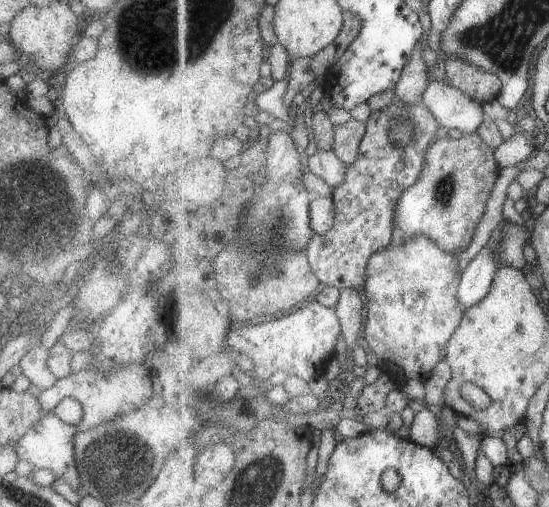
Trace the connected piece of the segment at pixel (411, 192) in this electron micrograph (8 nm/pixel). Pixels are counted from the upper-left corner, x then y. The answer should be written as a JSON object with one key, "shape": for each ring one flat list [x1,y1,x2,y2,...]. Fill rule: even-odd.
{"shape":[[465,133,461,138,455,140,446,136,440,140,435,141,427,152,425,152,425,168,421,172,421,178,407,188,403,192,403,196,397,202,397,210,395,210,395,226,403,232,403,242,411,242,417,240,415,236,425,234,429,236,439,248,444,249,445,252,463,252,466,250,473,234,477,230,477,224,485,212,485,206,491,198,493,186,499,178,501,166,499,166,496,156,499,150,495,150,476,133]]}

